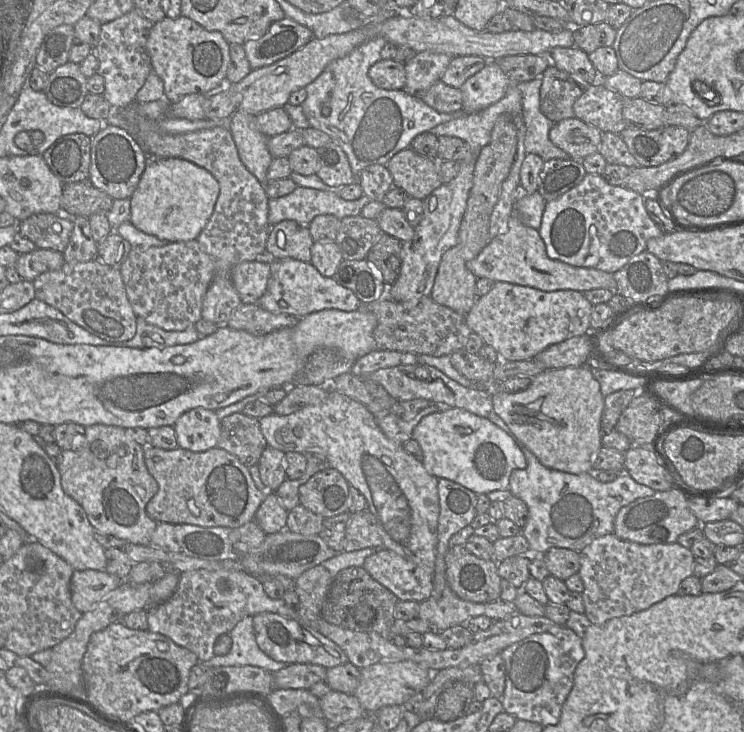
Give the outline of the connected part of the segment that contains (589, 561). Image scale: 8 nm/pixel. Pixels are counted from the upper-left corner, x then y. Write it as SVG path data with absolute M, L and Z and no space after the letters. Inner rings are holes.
M614 533L595 539L580 555L578 574L583 580L585 615L592 624L645 610L670 595L678 594L680 583L693 575L695 557L689 548L675 543L640 544L618 538Z

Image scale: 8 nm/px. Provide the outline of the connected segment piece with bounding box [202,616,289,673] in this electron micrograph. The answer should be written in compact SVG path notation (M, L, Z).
M251 616L240 620L228 635L232 640L229 653L222 656L214 655L210 660L202 662L204 666L209 668L255 666L274 673L289 665L272 660L259 648L255 640Z

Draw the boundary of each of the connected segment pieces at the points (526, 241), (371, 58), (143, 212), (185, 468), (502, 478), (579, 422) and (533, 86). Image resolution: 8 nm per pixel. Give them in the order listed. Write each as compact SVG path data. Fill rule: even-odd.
M514 213L508 220L507 231L492 238L474 259L466 263L466 267L477 278L528 286L545 292L557 290L585 292L603 288L618 293L613 273L595 268L576 267L550 259L538 231L523 225Z
M376 37L376 38L373 38L367 42L363 43L362 45L358 46L353 51L351 51L349 54L347 54L346 56L332 61L313 82L311 82L310 84L308 84L305 87L307 96L306 96L305 101L301 104L303 114L309 123L309 127L327 134L331 138L331 140L332 140L331 142L334 142L335 144L337 144L344 151L344 153L346 154L346 156L348 158L351 170L356 177L356 182L357 182L357 177L361 173L362 170L364 170L365 168L367 168L371 165L376 165L376 164L386 165L387 162L397 152L399 152L403 149L409 148L411 141L418 134L421 134L423 132L428 132L432 128L436 127L439 124L442 124L442 123L445 123L449 120L455 119L463 114L467 114L467 113L463 112L462 109L459 111L456 111L456 112L451 112L451 113L441 113L441 112L438 112L435 109L431 108L430 106L428 106L421 99L421 97L411 96L408 93L406 93L405 91L403 91L403 89L401 89L401 90L385 90L385 89L380 89L380 88L376 87L372 83L372 81L370 80L370 78L368 76L368 71L372 65L374 65L376 62L381 60L380 59L380 52L385 44L386 44L386 40L384 38ZM323 104L329 104L330 108L331 108L331 113L327 117L324 117L321 113L321 107Z
M149 158L130 197L129 221L140 231L169 243L196 240L211 217L219 184L206 169L181 158Z
M145 446L144 462L158 484L157 493L146 505L146 513L158 523L238 528L254 520L266 497L267 491L256 487L249 469L219 447L192 452L180 447L165 450Z
M450 408L423 417L414 428L412 439L422 449L422 463L429 474L456 482L476 494L507 490L511 472L527 467L522 450L511 436L488 418L461 408Z
M586 365L545 370L532 378L527 389L516 393L492 390L493 411L506 423L516 438L543 466L571 474L594 471L594 459L602 447L601 419L604 399L599 382Z
M541 76L518 84L522 95L522 114L526 128L524 146L526 153L535 154L548 161L550 159L572 160L569 154L555 146L549 139L549 131L554 122L540 110Z

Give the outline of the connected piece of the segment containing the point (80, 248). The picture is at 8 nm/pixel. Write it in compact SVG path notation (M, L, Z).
M72 217L73 230L69 243L63 252L68 263L88 262L97 258L97 243L91 233L88 218Z

